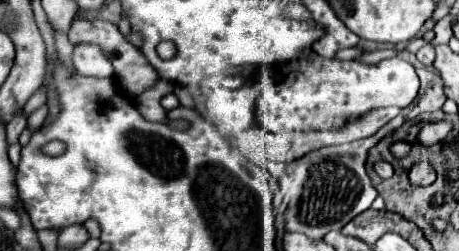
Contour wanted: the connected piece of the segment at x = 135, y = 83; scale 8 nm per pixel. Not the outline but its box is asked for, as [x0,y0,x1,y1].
[68,19,158,97]

